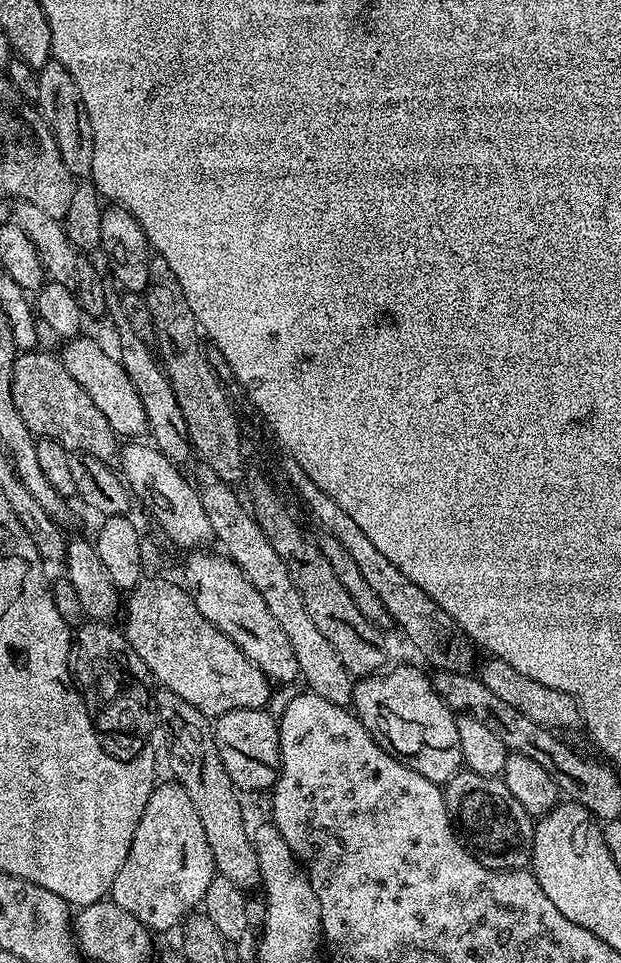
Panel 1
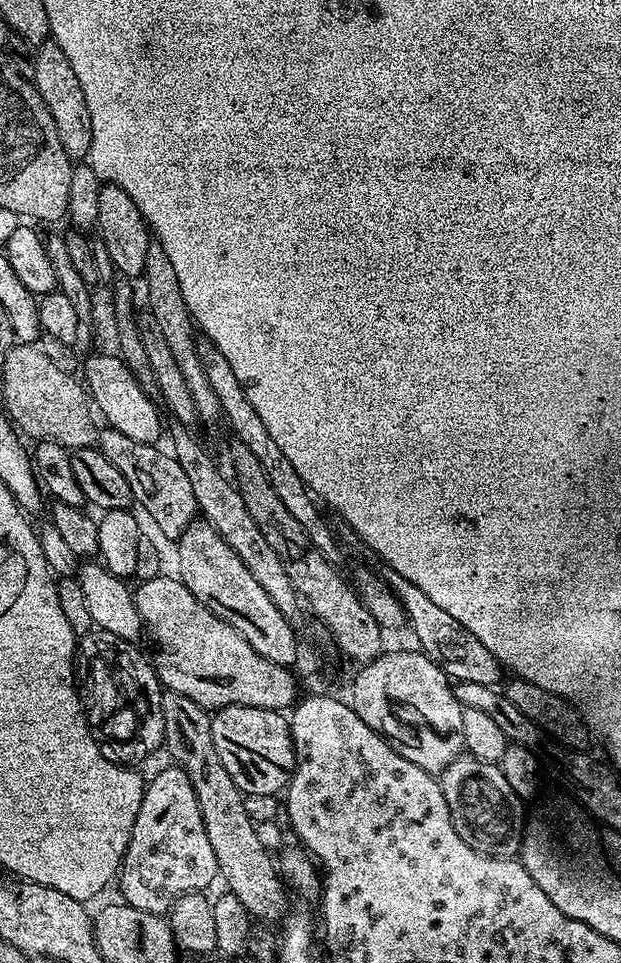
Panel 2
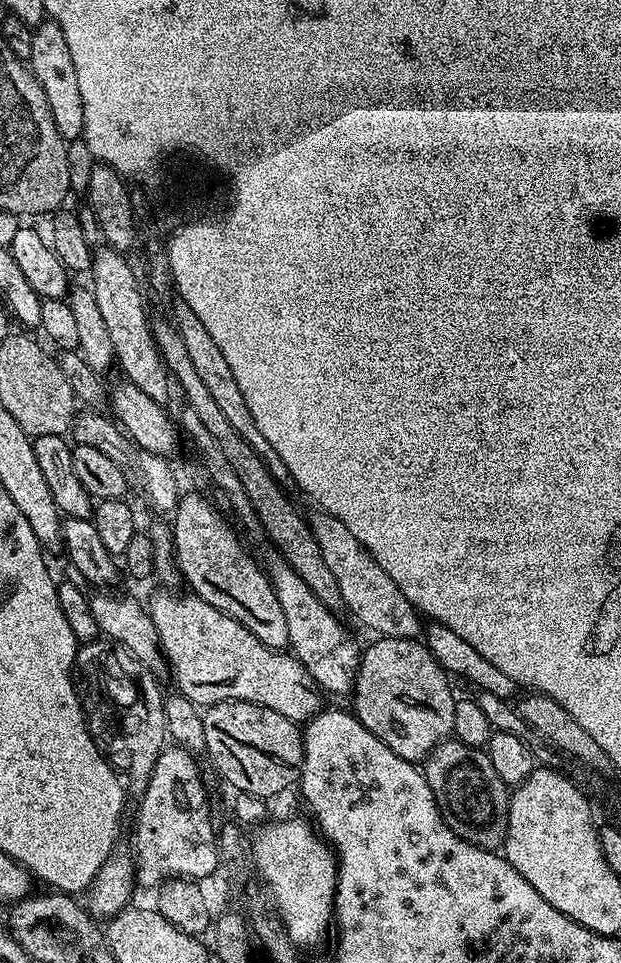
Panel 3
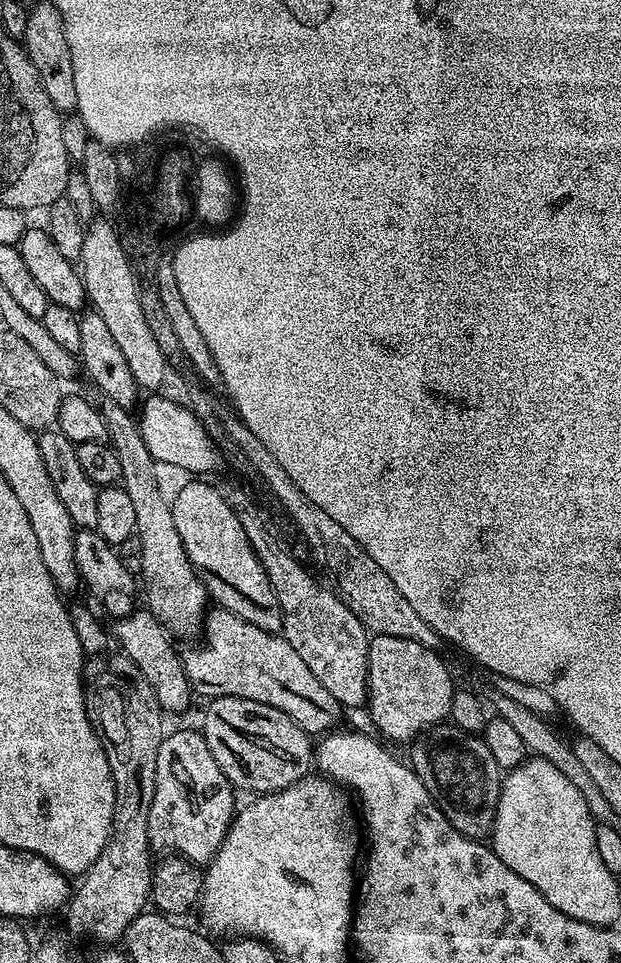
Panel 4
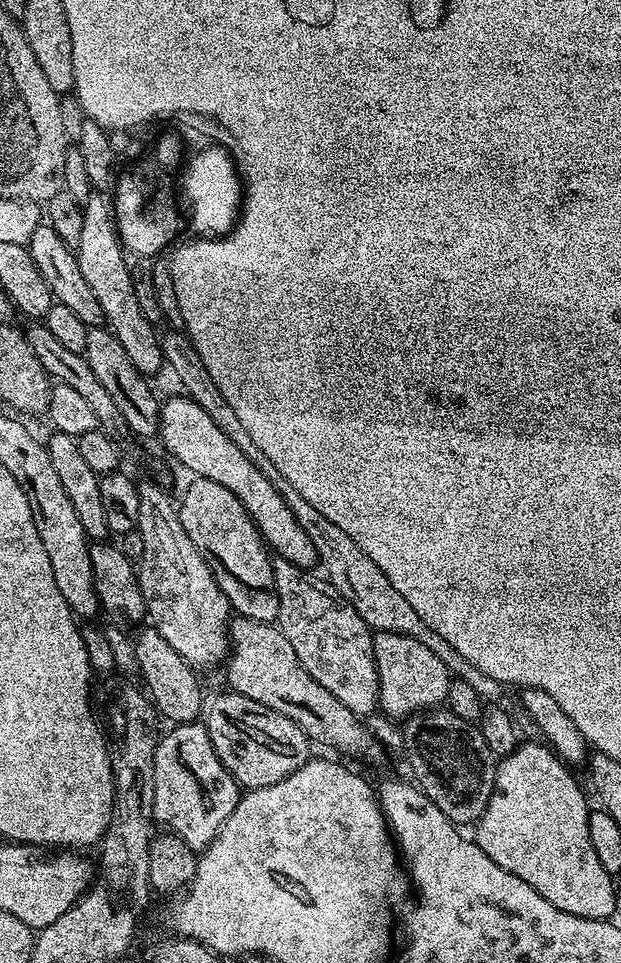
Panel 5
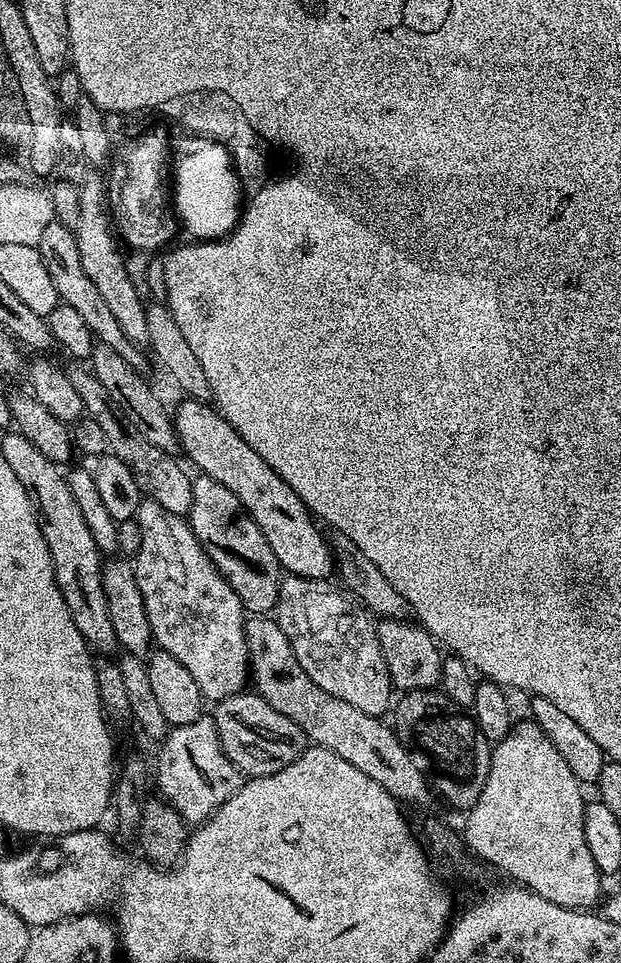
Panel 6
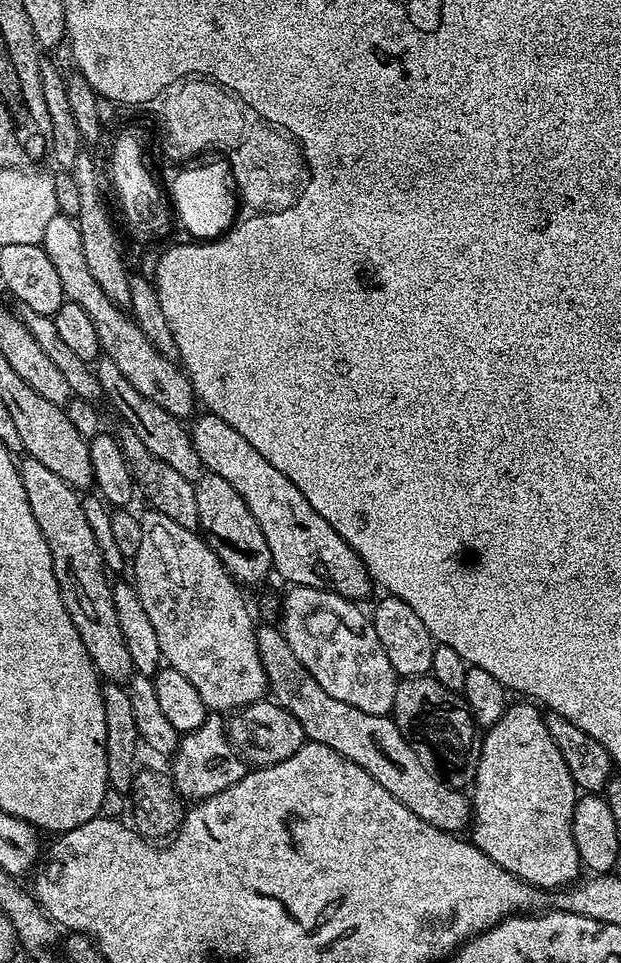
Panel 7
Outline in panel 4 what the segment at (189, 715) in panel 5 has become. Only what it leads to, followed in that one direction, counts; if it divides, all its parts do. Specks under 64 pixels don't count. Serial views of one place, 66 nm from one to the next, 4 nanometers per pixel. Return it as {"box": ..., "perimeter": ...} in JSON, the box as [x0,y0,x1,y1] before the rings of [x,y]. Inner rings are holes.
{"box":[110,610,194,713],"perimeter":[[[133,610],[129,616],[119,617],[111,625],[110,632],[120,643],[119,651],[132,659],[132,664],[150,682],[150,690],[154,690],[154,698],[158,698],[165,713],[184,712],[188,703],[194,700],[190,682],[186,678],[186,670],[181,653],[176,653],[173,637],[162,621],[154,613],[147,610]]]}

